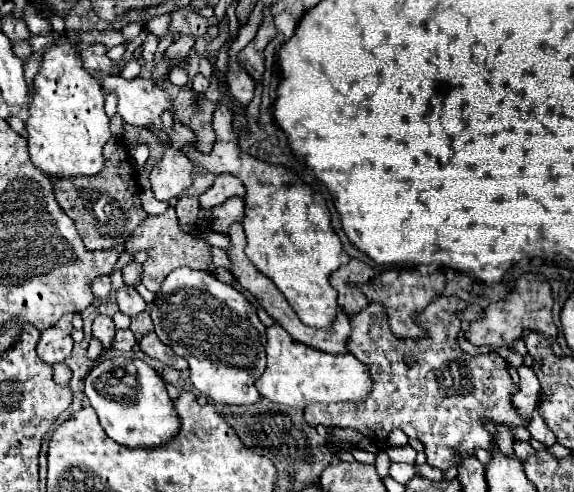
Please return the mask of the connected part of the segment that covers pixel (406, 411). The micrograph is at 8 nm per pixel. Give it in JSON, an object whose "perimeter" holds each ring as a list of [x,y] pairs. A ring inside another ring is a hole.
{"perimeter":[[[440,295],[436,297],[426,311],[420,315],[420,325],[428,331],[428,337],[420,339],[400,339],[394,337],[390,325],[388,325],[388,315],[384,313],[384,307],[380,303],[370,303],[368,309],[362,313],[350,317],[352,319],[352,335],[348,341],[350,353],[368,365],[374,387],[372,393],[364,399],[362,405],[310,405],[304,409],[304,417],[308,425],[324,425],[324,427],[350,427],[360,431],[368,439],[386,439],[392,429],[402,429],[408,437],[420,439],[426,447],[428,455],[428,465],[438,467],[438,469],[450,469],[462,461],[462,455],[474,455],[476,449],[486,449],[492,451],[498,447],[500,453],[512,457],[514,455],[514,433],[512,427],[528,427],[528,421],[518,413],[518,409],[512,405],[512,397],[518,391],[514,385],[506,361],[496,353],[490,351],[486,355],[468,355],[460,345],[458,345],[458,333],[460,333],[460,317],[458,311],[464,311],[468,307],[466,301],[460,301],[458,297],[446,297]],[[434,341],[456,341],[456,345],[436,345]],[[482,419],[490,419],[496,425],[496,435],[492,435]]]}

